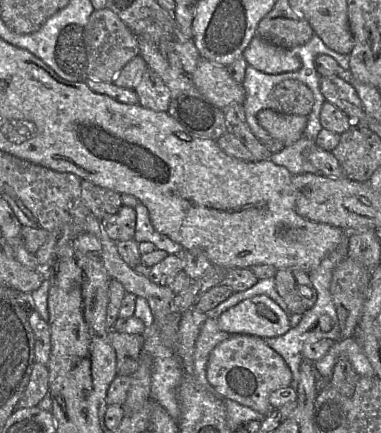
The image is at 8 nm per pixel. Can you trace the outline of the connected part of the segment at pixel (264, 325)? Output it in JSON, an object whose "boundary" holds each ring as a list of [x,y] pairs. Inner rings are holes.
{"boundary":[[[266,295],[241,301],[223,312],[219,329],[231,335],[250,335],[261,339],[284,335],[290,327],[288,315]]]}

